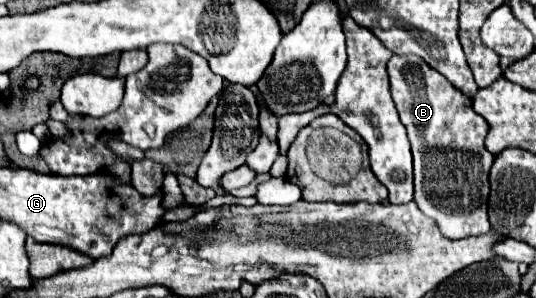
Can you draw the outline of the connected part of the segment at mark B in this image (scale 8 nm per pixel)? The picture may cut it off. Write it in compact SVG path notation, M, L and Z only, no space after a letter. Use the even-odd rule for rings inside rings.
M393 56L387 64L391 96L411 142L415 164L415 202L451 238L467 238L491 230L487 220L489 168L493 154L485 148L489 124L473 112L471 98L461 94L443 74L417 56ZM435 182L441 186L441 206L435 206Z

